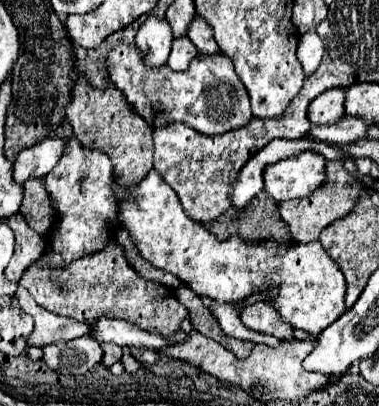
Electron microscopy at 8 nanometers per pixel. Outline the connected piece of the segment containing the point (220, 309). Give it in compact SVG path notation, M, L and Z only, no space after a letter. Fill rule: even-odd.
M211 299L209 305L211 313L217 317L219 325L223 327L223 331L231 337L241 337L241 339L249 339L253 343L265 343L265 345L279 345L279 337L271 337L267 333L255 333L251 329L247 329L241 321L239 315L235 313L235 307L231 307L231 303L219 303L215 299Z

